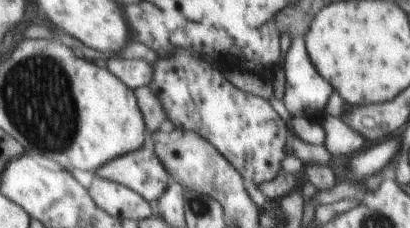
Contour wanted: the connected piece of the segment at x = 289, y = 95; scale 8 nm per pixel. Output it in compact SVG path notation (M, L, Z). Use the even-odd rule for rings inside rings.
M304 36L296 37L296 39L292 40L292 45L290 45L288 53L286 53L283 68L284 77L286 78L283 102L286 109L293 117L308 119L308 121L312 121L312 123L316 122L319 124L320 121L322 121L322 117L326 117L325 106L334 89L332 85L316 71L316 67L314 67L312 61L310 61Z

